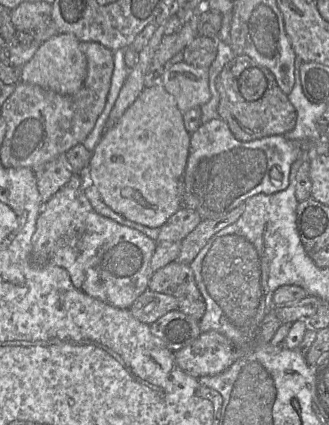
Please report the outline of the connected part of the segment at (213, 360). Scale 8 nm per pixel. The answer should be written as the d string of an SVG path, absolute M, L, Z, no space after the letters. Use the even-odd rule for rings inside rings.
M218 331L201 333L191 344L174 352L177 365L188 375L214 376L228 369L237 358L231 341Z

